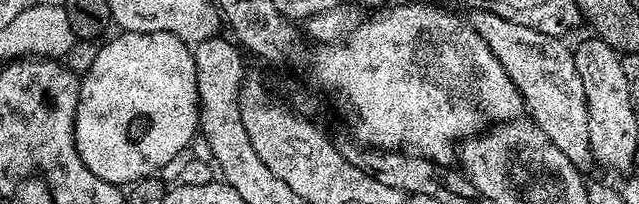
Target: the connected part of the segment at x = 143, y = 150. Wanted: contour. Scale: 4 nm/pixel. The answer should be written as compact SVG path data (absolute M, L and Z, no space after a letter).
M119 31L98 53L86 76L78 85L78 105L74 111L75 144L80 158L109 184L133 185L135 180L153 176L170 164L190 144L200 125L196 119L198 70L191 45L167 32Z

